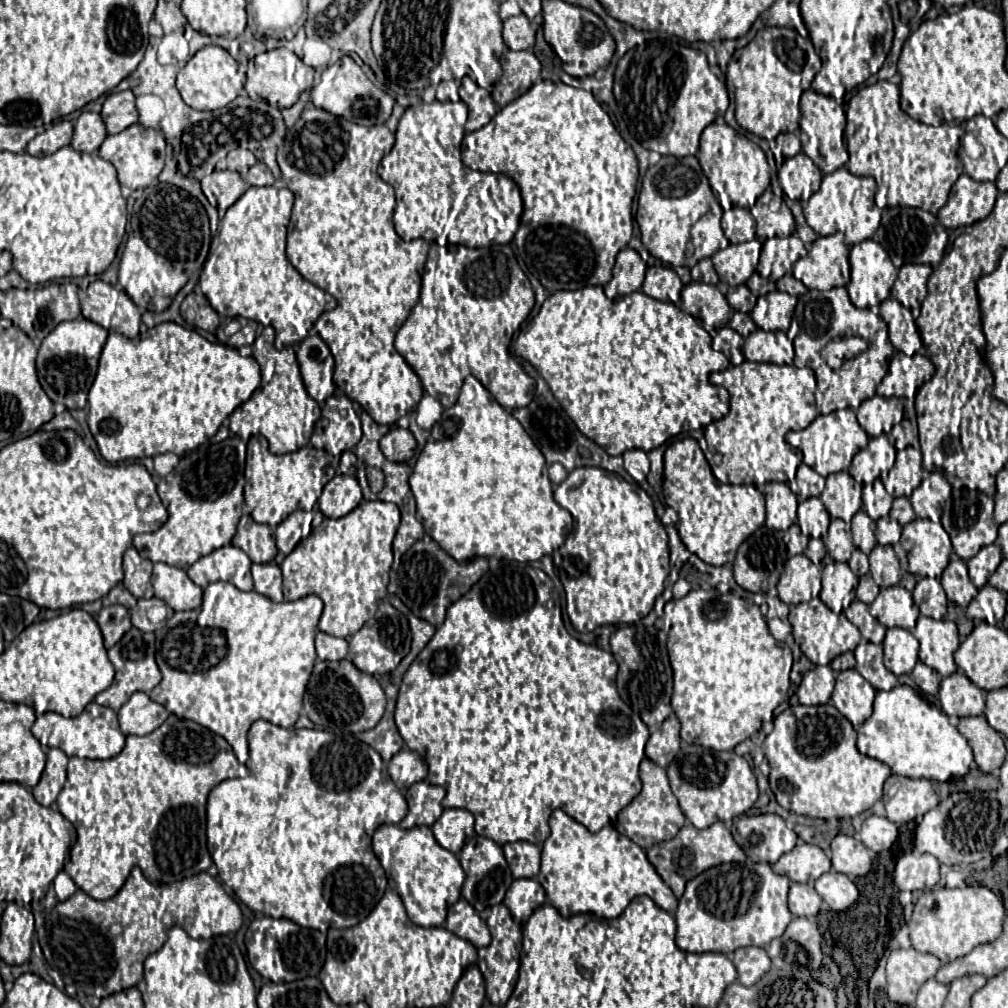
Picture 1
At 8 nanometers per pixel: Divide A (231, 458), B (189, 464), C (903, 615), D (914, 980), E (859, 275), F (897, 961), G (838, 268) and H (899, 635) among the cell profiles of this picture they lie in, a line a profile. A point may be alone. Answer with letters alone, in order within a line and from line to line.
A B
C
D F
E
G
H

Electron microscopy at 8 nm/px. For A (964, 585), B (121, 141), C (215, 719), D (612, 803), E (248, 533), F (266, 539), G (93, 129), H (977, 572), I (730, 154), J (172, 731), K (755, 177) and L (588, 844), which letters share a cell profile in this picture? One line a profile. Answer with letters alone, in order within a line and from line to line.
A
B
C
D
E F
G
H
I K
J
L

